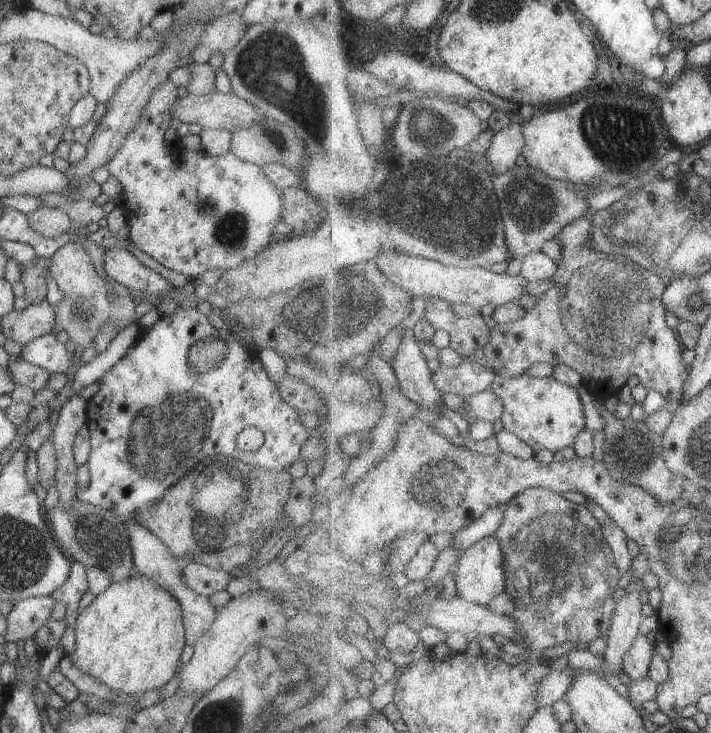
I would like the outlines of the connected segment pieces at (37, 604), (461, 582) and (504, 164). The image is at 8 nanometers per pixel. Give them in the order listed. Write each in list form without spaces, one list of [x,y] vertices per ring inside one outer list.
[[[30,597],[13,604],[13,609],[7,615],[5,640],[8,643],[25,641],[33,638],[44,626],[52,614],[55,600],[47,597]]]
[[[486,537],[477,542],[463,553],[462,558],[454,569],[457,572],[458,596],[478,603],[489,605],[496,597],[508,590],[508,570],[506,567],[506,554],[500,538]]]
[[[517,119],[508,128],[496,134],[487,153],[488,162],[496,172],[504,173],[516,166],[518,158],[524,155],[527,136],[524,123]]]

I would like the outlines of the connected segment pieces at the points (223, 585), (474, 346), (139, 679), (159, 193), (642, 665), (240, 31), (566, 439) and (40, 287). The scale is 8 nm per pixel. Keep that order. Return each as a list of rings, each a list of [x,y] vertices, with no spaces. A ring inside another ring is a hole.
[[[188,562],[183,567],[183,579],[191,589],[209,597],[218,591],[226,591],[231,574],[229,571]]]
[[[431,297],[426,308],[426,319],[437,329],[444,329],[450,334],[450,346],[463,358],[472,357],[477,349],[484,348],[491,341],[493,329],[490,328],[484,314],[478,312],[464,316],[453,312],[450,301],[440,297]]]
[[[138,573],[123,581],[112,582],[88,607],[81,609],[73,630],[77,636],[76,646],[67,654],[80,671],[96,677],[114,692],[139,696],[147,690],[160,689],[174,676],[179,670],[180,656],[187,644],[183,612],[178,599],[168,589]]]
[[[173,81],[160,85],[145,106],[139,125],[127,136],[106,168],[122,183],[130,242],[168,270],[180,272],[191,280],[207,270],[235,269],[262,252],[272,240],[277,239],[275,227],[283,222],[285,204],[282,191],[268,178],[263,168],[238,158],[232,151],[211,157],[199,147],[181,156],[180,148],[164,137],[164,132],[175,124],[171,110],[178,99],[178,87]]]
[[[640,633],[633,647],[625,656],[624,671],[634,680],[649,676],[651,664],[656,654],[657,642],[652,642],[647,635]]]
[[[241,10],[216,17],[206,25],[201,43],[191,52],[194,63],[208,63],[214,52],[228,52],[250,28],[241,17]]]
[[[528,374],[521,377],[505,377],[500,375],[492,386],[492,390],[504,400],[505,413],[503,414],[504,428],[512,431],[525,440],[536,452],[548,449],[553,453],[566,448],[574,447],[579,434],[586,429],[586,406],[582,402],[580,390],[560,382],[554,375],[544,378],[530,378]]]
[[[36,257],[35,261],[21,266],[23,269],[21,281],[25,286],[25,298],[28,303],[46,300],[47,277],[51,276],[50,265],[51,258]]]

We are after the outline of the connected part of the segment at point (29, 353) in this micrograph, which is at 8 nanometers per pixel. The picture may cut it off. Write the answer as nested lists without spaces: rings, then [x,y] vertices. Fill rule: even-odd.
[[[48,333],[32,339],[22,346],[20,356],[30,364],[45,368],[50,374],[68,374],[69,367],[74,366],[74,350],[67,343],[58,340],[56,333]]]

